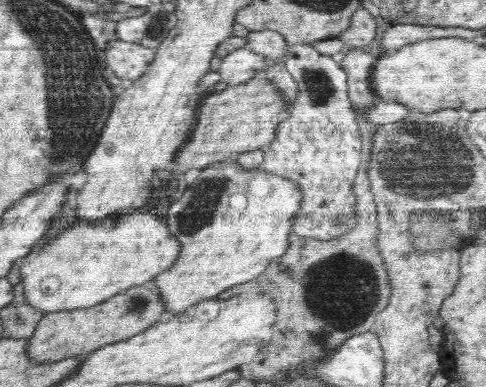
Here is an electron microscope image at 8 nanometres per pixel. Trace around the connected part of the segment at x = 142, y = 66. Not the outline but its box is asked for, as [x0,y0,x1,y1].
[103,38,155,81]

